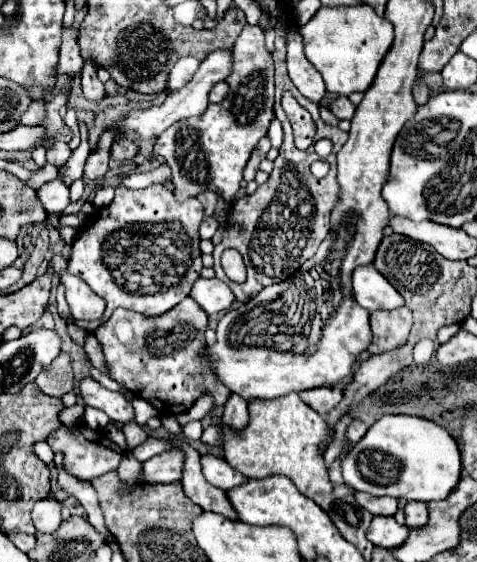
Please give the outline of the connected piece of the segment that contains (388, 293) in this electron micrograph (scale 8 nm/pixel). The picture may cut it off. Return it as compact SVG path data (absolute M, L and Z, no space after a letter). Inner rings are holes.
M369 264L353 272L355 302L365 310L395 310L405 304L403 296Z

